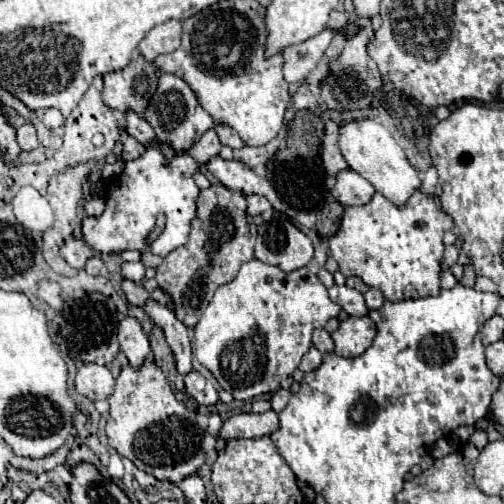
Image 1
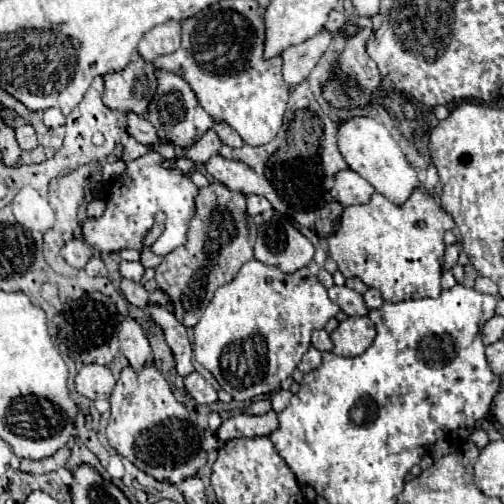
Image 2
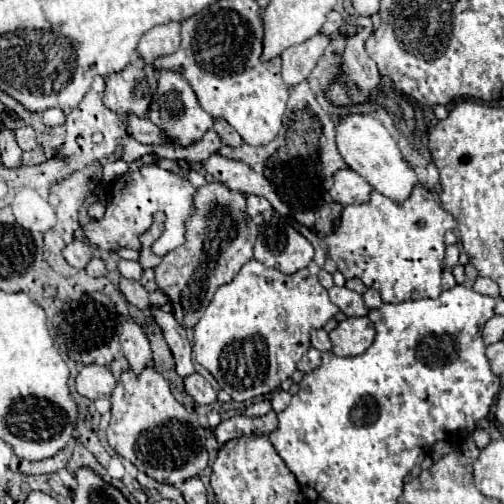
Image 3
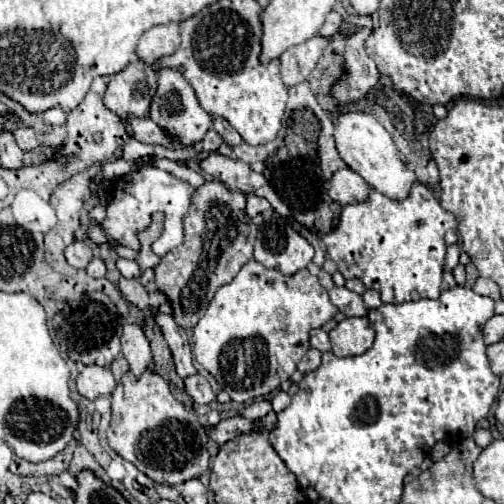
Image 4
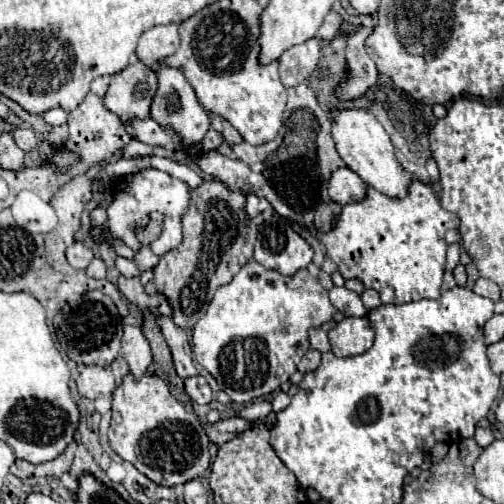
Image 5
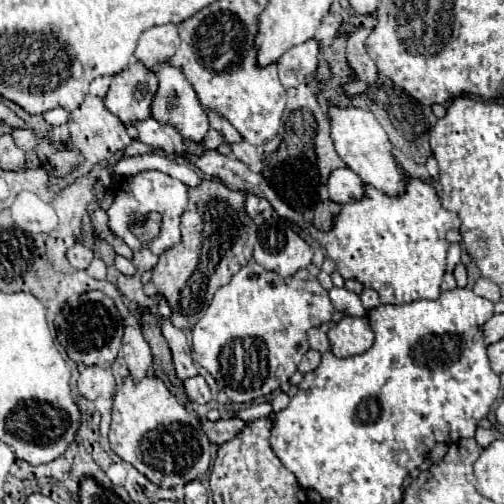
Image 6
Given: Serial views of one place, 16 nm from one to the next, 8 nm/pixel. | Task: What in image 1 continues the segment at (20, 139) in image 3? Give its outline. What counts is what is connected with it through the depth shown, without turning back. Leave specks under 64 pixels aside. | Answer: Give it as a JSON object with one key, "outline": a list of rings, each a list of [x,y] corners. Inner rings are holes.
{"outline":[[[26,122],[26,124],[22,124],[18,130],[16,130],[16,136],[18,136],[18,144],[20,144],[20,148],[22,150],[34,150],[34,148],[38,148],[38,138],[36,138],[36,128],[30,124],[30,122]]]}

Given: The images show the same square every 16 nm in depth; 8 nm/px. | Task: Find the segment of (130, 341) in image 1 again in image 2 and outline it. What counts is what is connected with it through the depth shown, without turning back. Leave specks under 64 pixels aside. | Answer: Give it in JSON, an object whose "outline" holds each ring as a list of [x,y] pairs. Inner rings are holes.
{"outline":[[[124,318],[120,324],[118,338],[120,338],[120,348],[128,358],[130,366],[134,370],[140,370],[150,360],[150,354],[152,354],[142,326],[134,318]]]}

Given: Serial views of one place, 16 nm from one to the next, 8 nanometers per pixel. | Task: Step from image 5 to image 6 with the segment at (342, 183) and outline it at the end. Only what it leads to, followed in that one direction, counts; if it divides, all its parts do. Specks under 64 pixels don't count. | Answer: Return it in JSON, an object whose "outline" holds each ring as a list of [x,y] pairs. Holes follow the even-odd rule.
{"outline":[[[338,168],[328,178],[328,194],[338,204],[356,202],[364,196],[364,182],[350,168]]]}

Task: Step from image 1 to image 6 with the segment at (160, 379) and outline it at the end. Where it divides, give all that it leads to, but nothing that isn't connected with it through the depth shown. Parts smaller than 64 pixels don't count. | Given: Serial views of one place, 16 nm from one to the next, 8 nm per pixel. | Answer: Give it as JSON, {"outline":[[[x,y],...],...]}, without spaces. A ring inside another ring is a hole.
{"outline":[[[132,376],[124,378],[124,384],[114,392],[112,404],[112,424],[110,424],[110,448],[126,462],[130,462],[138,472],[162,488],[184,486],[190,480],[202,478],[210,466],[210,442],[204,434],[196,414],[188,412],[166,388],[166,384],[156,376],[144,376],[144,380],[134,382]]]}

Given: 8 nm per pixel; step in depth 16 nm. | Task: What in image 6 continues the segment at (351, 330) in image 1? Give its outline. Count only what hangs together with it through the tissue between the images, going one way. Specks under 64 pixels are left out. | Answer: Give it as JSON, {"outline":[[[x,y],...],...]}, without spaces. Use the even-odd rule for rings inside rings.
{"outline":[[[342,318],[330,332],[328,340],[332,344],[332,354],[338,358],[356,356],[366,352],[374,344],[374,332],[368,318]]]}

